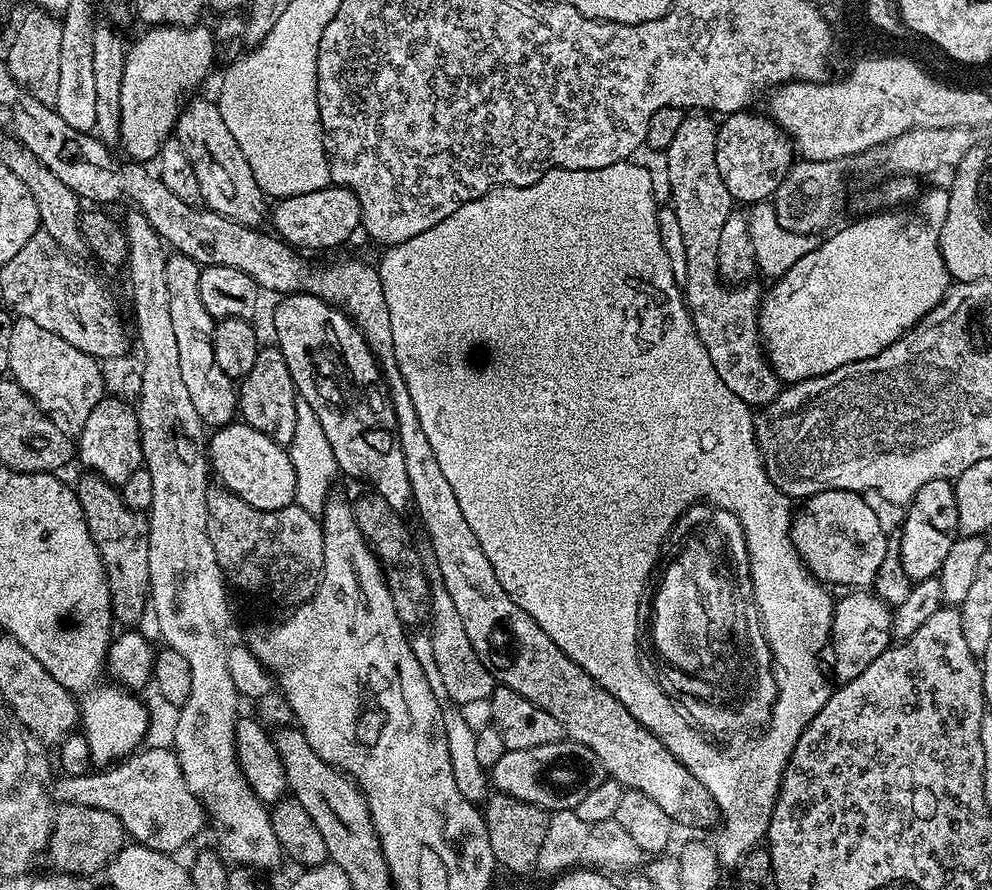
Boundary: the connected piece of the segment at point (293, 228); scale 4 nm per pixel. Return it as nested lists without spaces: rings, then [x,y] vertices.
[[[327,186],[313,193],[285,196],[273,204],[276,205],[270,208],[271,231],[297,250],[309,248],[312,252],[320,252],[323,248],[336,248],[360,228],[360,203],[348,188]]]

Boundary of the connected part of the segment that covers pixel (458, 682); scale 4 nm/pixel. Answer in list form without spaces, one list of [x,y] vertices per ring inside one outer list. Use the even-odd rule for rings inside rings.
[[[417,541],[416,552],[422,562],[423,573],[427,576],[429,589],[430,616],[434,618],[430,637],[432,639],[434,658],[445,685],[447,699],[456,706],[466,702],[478,702],[491,699],[496,687],[495,680],[482,665],[481,660],[474,653],[474,648],[463,629],[462,618],[446,591],[446,584],[442,579],[442,572],[438,569],[438,560],[434,556],[433,546],[425,541]]]

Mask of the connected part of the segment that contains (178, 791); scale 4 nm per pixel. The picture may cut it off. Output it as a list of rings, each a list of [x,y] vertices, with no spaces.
[[[145,747],[103,770],[92,770],[82,776],[57,775],[51,781],[50,791],[52,800],[61,805],[92,806],[116,815],[124,824],[125,833],[135,843],[142,844],[145,848],[153,848],[155,852],[176,854],[183,844],[190,843],[199,834],[204,820],[206,824],[206,809],[190,790],[190,786],[186,786],[186,778],[171,747],[160,749]]]

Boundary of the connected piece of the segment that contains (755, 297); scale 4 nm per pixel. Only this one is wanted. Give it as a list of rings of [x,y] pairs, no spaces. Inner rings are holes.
[[[708,114],[685,115],[682,126],[674,134],[674,142],[666,150],[668,156],[668,184],[672,187],[670,207],[676,212],[679,227],[682,229],[683,245],[686,246],[687,279],[682,291],[684,302],[688,306],[688,314],[696,337],[706,346],[706,354],[710,354],[710,362],[714,362],[714,370],[718,370],[718,378],[742,398],[753,409],[759,410],[764,405],[774,402],[782,391],[782,381],[776,376],[768,357],[762,351],[760,338],[760,305],[762,288],[756,282],[743,286],[726,286],[720,279],[718,270],[718,237],[722,234],[722,226],[726,218],[734,211],[734,201],[730,190],[726,190],[726,182],[722,182],[722,174],[718,174],[716,161],[716,130],[718,124]]]

